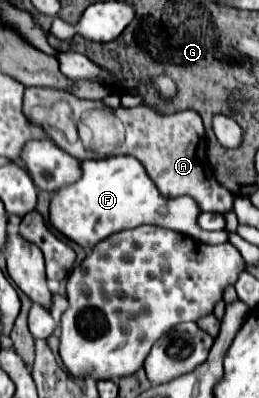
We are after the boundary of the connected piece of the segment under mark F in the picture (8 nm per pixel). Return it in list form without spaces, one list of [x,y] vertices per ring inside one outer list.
[[[134,157],[86,159],[80,161],[80,169],[82,169],[82,177],[78,181],[60,187],[52,195],[50,223],[62,235],[82,245],[84,249],[94,247],[110,233],[132,229],[144,223],[162,225],[186,235],[194,235],[202,231],[196,225],[196,215],[200,213],[198,205],[190,197],[176,197],[166,201],[138,159]]]

